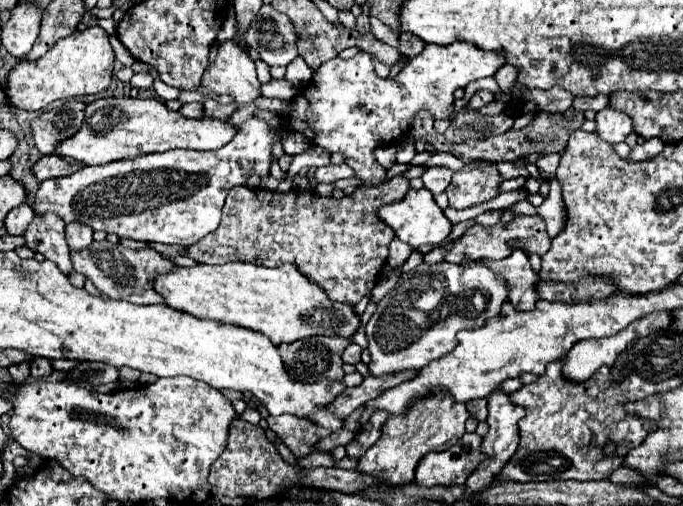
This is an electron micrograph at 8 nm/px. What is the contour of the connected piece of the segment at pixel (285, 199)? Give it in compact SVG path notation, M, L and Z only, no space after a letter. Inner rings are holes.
M309 176L309 186L305 190L287 190L287 192L267 192L263 188L247 188L235 186L227 194L227 202L223 208L223 220L219 228L197 244L185 248L185 256L201 262L201 264L225 264L225 262L253 262L263 266L281 266L295 264L301 274L309 280L317 282L329 294L333 302L349 302L357 304L363 296L369 296L375 284L379 282L379 272L387 260L389 242L395 238L393 230L377 218L377 210L383 204L391 204L409 190L409 182L403 176L395 176L385 186L375 186L373 190L361 186L351 196L343 196L341 200L323 198L315 194L315 178Z

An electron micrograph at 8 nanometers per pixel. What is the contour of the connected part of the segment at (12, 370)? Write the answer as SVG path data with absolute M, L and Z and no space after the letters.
M27 362L13 364L13 366L9 366L9 374L11 374L11 384L19 386L21 382L25 382L29 378L29 364Z

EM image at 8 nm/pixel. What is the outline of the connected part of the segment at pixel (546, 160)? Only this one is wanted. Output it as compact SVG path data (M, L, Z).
M549 154L549 156L541 156L541 158L537 158L537 168L539 170L543 170L545 174L553 174L555 170L557 170L557 166L559 166L559 154Z

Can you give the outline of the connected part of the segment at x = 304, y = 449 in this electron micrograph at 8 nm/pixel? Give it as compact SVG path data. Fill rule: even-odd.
M281 414L281 416L269 416L267 418L269 428L283 440L283 444L291 450L295 458L303 458L315 450L315 442L323 438L321 426L295 418L291 414Z

